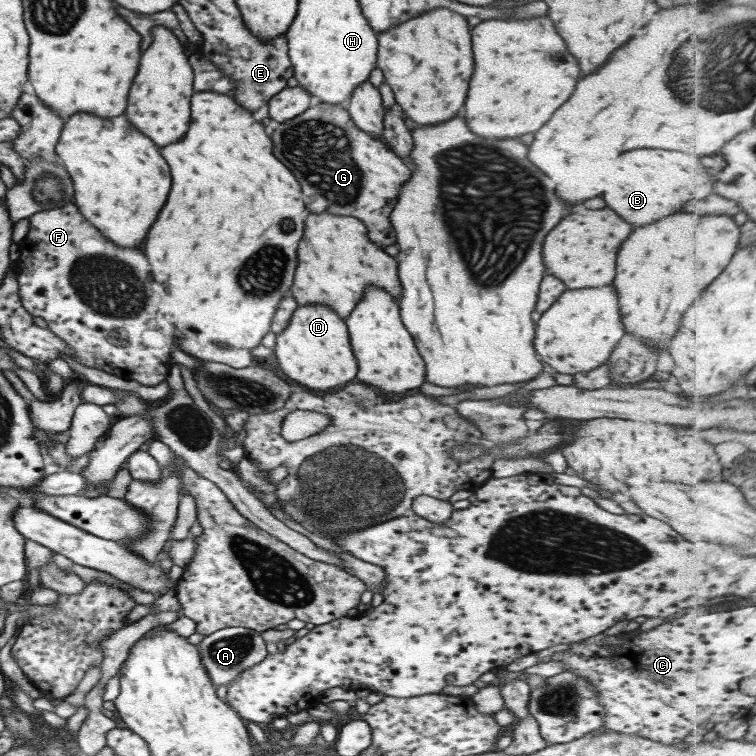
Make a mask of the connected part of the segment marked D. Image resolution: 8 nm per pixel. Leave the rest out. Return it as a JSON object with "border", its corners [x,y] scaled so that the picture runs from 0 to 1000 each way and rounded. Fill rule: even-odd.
{"border":[[[427,403],[393,405],[380,431],[364,443],[360,462],[368,487],[385,504],[418,520],[430,520],[470,503],[472,481],[464,466],[455,423]]]}

